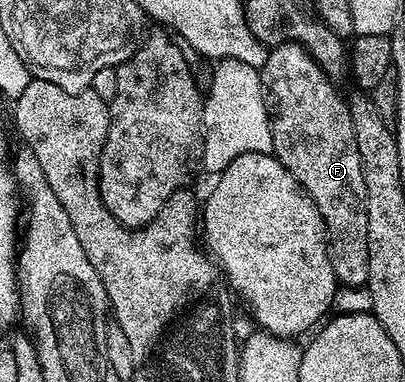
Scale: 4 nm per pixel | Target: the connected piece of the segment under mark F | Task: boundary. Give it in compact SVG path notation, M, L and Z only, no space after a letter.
M281 44L272 47L267 53L267 61L263 67L259 69L259 77L261 78L261 94L265 102L265 110L269 118L269 126L273 134L273 155L276 160L281 162L281 166L285 166L285 170L295 179L300 188L306 192L308 198L315 203L315 209L321 214L325 231L327 234L327 252L331 256L331 265L333 266L333 274L336 281L340 285L343 284L347 288L362 289L369 278L369 250L367 249L367 235L369 234L369 218L365 210L365 174L361 174L361 154L357 154L357 138L353 134L353 122L351 121L351 110L348 103L342 100L335 93L335 87L330 77L324 75L323 71L316 62L299 44Z

